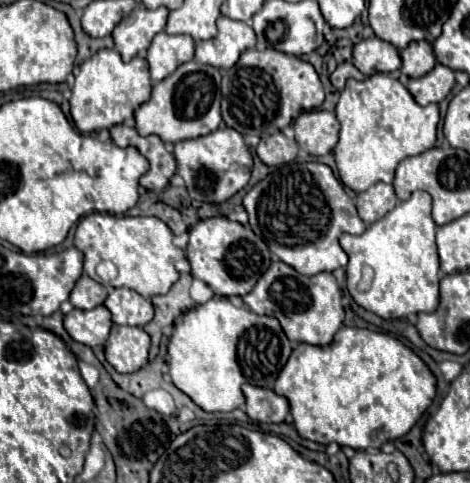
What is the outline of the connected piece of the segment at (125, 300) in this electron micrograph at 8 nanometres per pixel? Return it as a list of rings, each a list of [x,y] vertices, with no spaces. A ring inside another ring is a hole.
[[[113,288],[105,298],[115,324],[145,326],[153,318],[153,306],[149,300],[127,288]]]

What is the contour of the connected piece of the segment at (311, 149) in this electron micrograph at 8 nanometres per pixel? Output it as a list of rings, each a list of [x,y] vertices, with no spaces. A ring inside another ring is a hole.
[[[327,110],[301,112],[293,122],[293,130],[299,148],[311,156],[329,154],[339,138],[339,122],[335,112]]]

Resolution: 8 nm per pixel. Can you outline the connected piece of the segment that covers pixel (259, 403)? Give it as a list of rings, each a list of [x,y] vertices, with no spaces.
[[[245,386],[243,394],[247,398],[245,412],[251,420],[277,424],[277,422],[283,422],[285,416],[289,414],[289,402],[269,388]]]

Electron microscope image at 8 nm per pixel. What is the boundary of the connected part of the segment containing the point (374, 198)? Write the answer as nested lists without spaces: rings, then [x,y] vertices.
[[[377,182],[365,192],[359,192],[355,198],[357,212],[365,224],[373,224],[375,220],[383,218],[391,208],[397,206],[397,196],[393,184]]]

